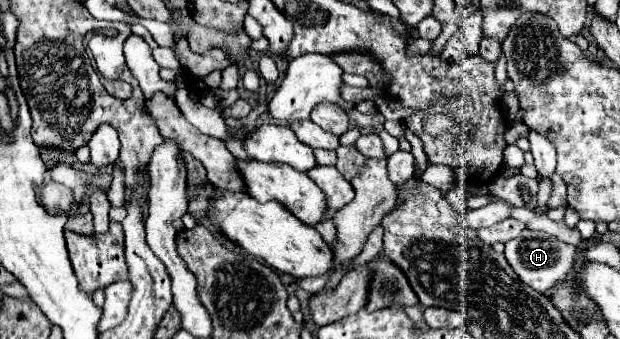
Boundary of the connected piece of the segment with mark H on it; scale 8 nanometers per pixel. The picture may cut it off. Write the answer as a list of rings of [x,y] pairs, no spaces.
[[[525,229],[521,237],[515,237],[513,241],[505,243],[505,259],[525,285],[533,287],[539,293],[547,293],[553,285],[557,285],[557,281],[561,281],[569,273],[575,261],[575,245],[563,243],[557,237],[547,235],[543,231]]]

